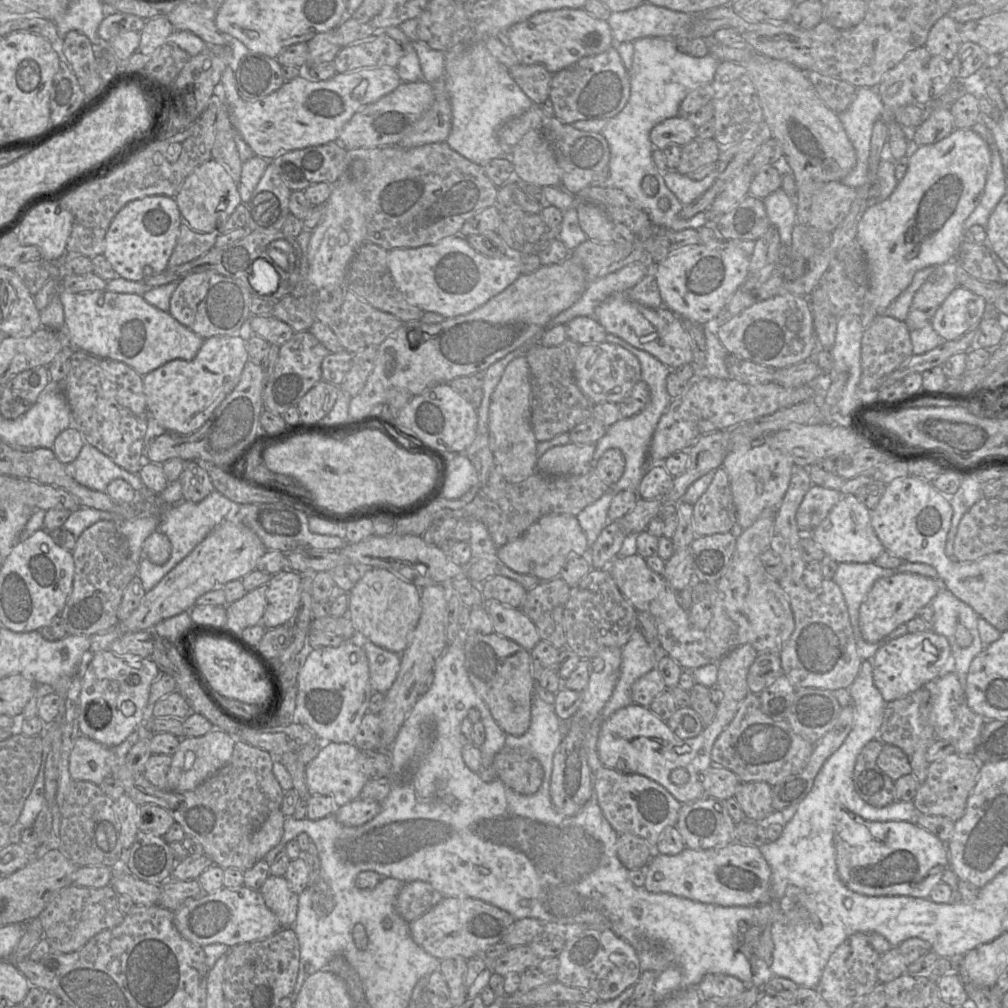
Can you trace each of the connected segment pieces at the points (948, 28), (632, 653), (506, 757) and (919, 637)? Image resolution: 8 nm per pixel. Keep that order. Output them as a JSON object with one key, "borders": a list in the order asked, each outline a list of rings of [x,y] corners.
{"borders":[[[[946,15],[933,25],[924,47],[931,54],[949,62],[962,44],[963,39],[959,31],[959,24],[950,15]]],[[[636,629],[628,642],[621,648],[621,665],[618,680],[613,692],[602,710],[602,721],[617,710],[632,704],[631,687],[633,683],[656,668],[657,645],[649,643]]],[[[503,747],[493,758],[497,778],[513,791],[532,795],[540,788],[544,770],[540,762],[530,753]]],[[[933,630],[906,633],[882,645],[869,659],[874,684],[886,702],[899,699],[937,678],[951,654],[947,638]]]]}

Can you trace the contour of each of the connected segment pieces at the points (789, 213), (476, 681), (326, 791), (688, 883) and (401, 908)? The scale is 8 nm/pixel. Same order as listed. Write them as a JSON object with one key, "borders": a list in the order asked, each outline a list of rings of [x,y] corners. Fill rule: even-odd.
{"borders":[[[[781,187],[762,200],[771,226],[779,233],[781,245],[789,247],[796,224],[795,204]]],[[[495,633],[467,635],[464,664],[471,684],[497,724],[509,735],[524,734],[530,726],[531,700],[537,686],[531,673],[530,651]]],[[[324,742],[318,755],[305,766],[310,795],[328,796],[336,807],[358,799],[362,788],[369,780],[363,772],[362,752],[363,750],[353,743]]],[[[730,843],[714,849],[685,848],[676,855],[654,854],[645,871],[644,888],[719,906],[752,906],[770,900],[771,868],[758,847]]],[[[412,881],[404,883],[396,901],[397,913],[408,923],[418,919],[435,905],[444,896],[430,883],[424,881]]]]}

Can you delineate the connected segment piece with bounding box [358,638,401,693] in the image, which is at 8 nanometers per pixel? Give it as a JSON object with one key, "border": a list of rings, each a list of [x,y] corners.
{"border":[[[360,638],[358,643],[368,658],[372,688],[374,691],[385,693],[400,670],[401,654],[382,648],[365,638]]]}

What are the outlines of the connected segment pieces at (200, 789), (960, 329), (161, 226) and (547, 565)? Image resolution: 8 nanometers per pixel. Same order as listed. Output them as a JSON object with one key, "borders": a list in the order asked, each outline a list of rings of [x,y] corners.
{"borders":[[[[237,741],[231,760],[208,780],[193,790],[176,792],[170,789],[159,789],[151,784],[144,774],[134,774],[121,761],[114,767],[111,776],[125,789],[126,794],[137,804],[155,804],[164,808],[183,828],[186,836],[198,841],[206,856],[223,869],[237,868],[243,872],[251,869],[258,861],[254,856],[251,843],[252,835],[263,824],[268,815],[280,809],[284,790],[275,778],[272,768],[275,758],[262,749],[253,747],[243,741]]],[[[958,286],[938,308],[930,323],[945,341],[952,341],[980,324],[988,308],[983,297]]],[[[147,196],[130,201],[112,219],[105,235],[103,255],[118,276],[126,280],[142,281],[145,277],[158,275],[168,267],[181,223],[182,217],[175,198]]],[[[549,514],[532,524],[519,538],[497,548],[498,559],[509,569],[542,581],[554,579],[572,556],[588,552],[586,535],[577,517],[571,514]]]]}

